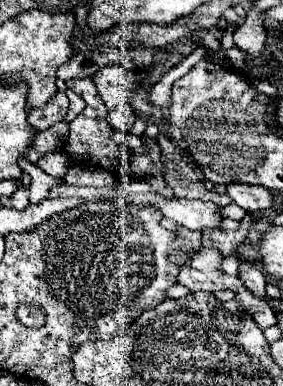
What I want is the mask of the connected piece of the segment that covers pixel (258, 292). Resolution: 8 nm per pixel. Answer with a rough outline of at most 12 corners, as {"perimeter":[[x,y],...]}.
{"perimeter":[[239,265],[239,279],[267,301],[265,277],[255,265]]}

